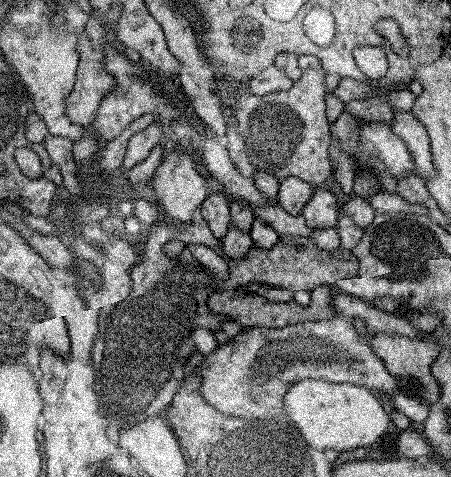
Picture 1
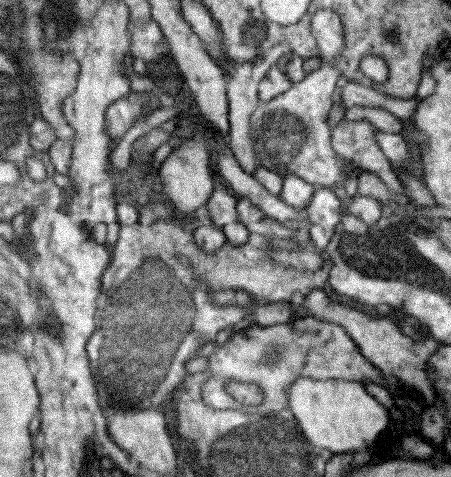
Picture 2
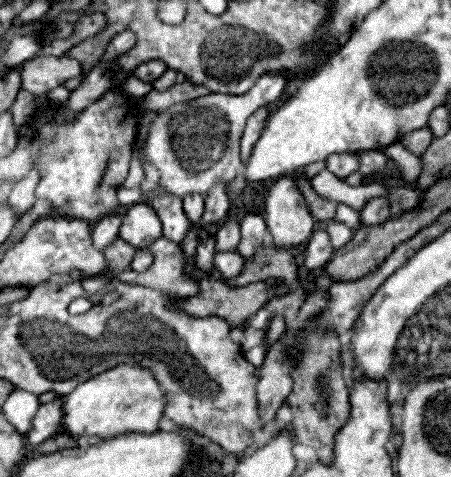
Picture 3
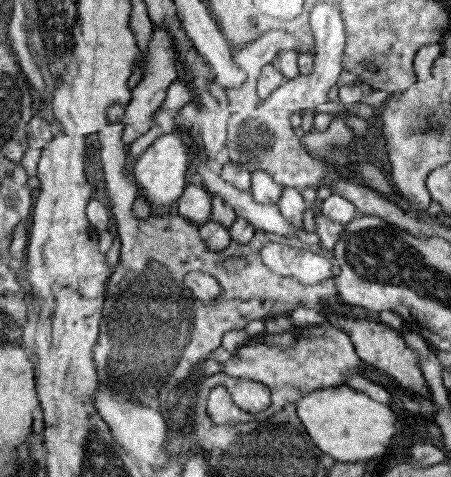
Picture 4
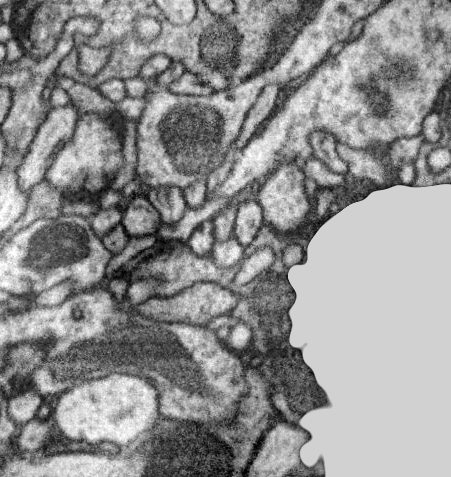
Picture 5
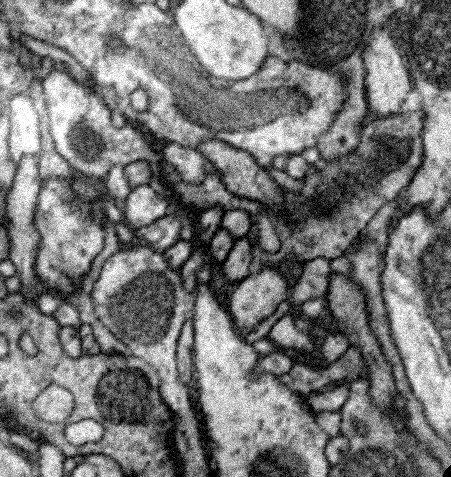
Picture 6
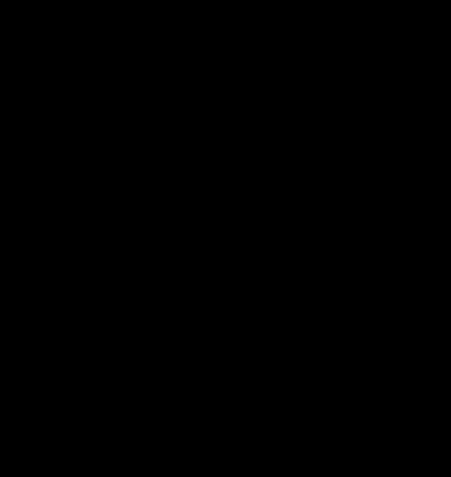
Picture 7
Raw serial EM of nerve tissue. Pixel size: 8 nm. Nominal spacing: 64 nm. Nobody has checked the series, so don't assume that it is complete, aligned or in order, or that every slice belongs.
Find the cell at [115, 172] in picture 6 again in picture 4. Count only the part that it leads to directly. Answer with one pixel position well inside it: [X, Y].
[338, 210]

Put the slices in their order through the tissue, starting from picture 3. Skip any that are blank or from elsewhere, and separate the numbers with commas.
3, 6, 5, 1, 2, 4

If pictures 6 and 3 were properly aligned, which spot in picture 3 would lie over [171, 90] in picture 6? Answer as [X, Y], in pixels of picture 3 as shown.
[99, 333]

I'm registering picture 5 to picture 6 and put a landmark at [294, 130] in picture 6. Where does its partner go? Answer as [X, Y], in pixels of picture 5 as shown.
[224, 367]

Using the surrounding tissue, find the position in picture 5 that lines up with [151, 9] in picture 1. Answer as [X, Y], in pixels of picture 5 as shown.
[312, 12]

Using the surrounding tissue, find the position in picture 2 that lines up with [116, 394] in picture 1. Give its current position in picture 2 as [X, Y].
[112, 390]

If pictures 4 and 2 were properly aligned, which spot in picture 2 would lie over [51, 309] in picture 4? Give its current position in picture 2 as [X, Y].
[47, 305]

